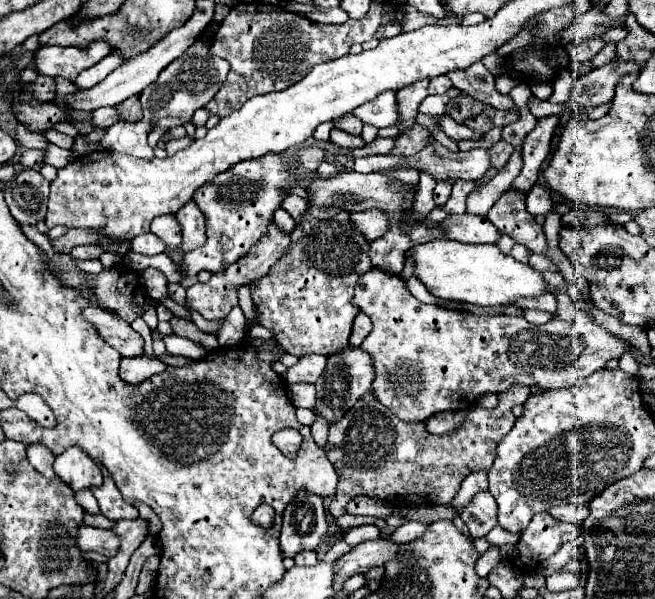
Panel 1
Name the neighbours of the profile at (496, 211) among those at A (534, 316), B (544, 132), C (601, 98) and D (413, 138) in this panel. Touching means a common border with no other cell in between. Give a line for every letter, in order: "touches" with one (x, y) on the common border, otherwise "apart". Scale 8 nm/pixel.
A: apart
B: touches (517, 190)
C: apart
D: apart

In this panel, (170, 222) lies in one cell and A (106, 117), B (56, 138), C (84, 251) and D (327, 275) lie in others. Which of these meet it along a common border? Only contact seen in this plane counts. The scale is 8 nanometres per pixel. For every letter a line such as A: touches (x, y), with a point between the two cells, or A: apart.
A: apart
B: apart
C: apart
D: apart

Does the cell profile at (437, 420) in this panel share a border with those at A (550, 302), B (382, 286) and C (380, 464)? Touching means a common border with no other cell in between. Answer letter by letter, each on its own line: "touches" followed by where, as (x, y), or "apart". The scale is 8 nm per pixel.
A: apart
B: touches (444, 411)
C: touches (445, 432)

